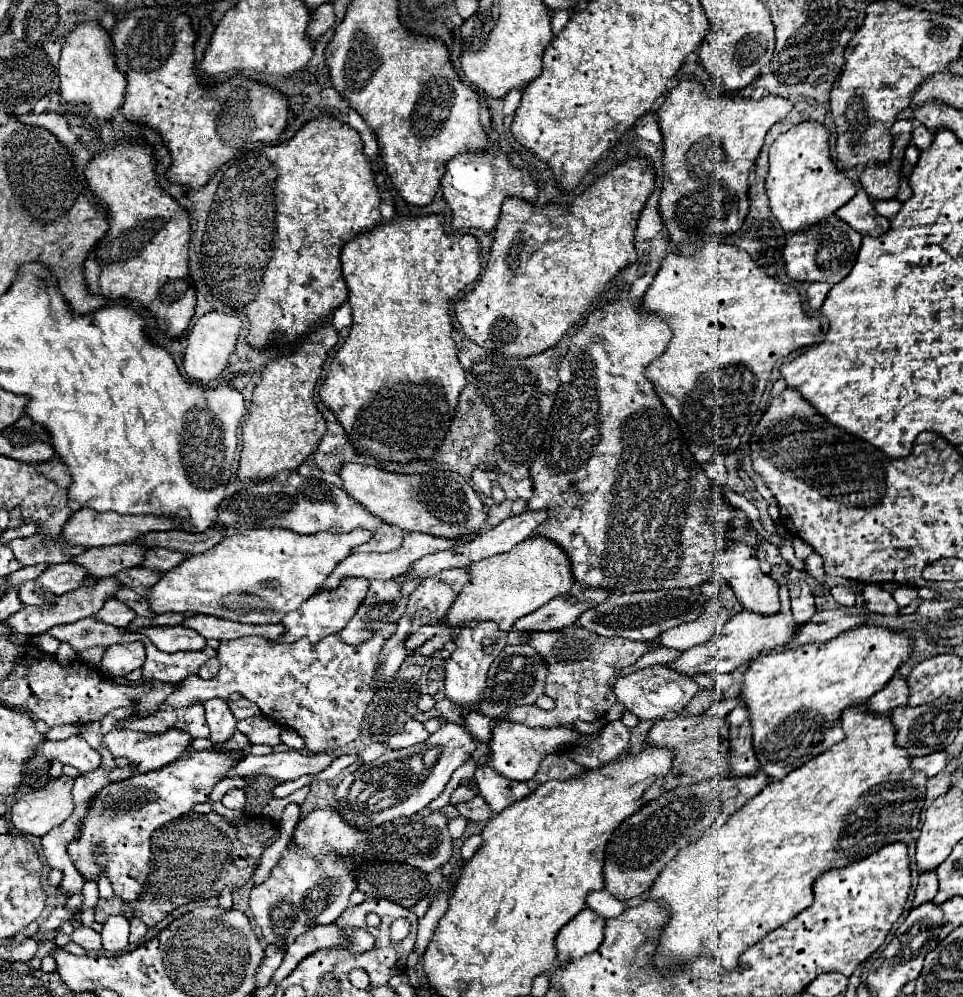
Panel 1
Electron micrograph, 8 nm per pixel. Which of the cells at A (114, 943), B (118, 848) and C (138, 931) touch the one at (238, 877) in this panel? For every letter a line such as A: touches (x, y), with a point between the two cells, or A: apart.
A: touches (116, 915)
B: touches (151, 860)
C: touches (141, 920)

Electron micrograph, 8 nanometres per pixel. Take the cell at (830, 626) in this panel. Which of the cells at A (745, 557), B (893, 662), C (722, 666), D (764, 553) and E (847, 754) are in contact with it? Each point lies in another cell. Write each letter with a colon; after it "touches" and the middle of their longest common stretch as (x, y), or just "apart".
A: apart
B: touches (825, 641)
C: touches (792, 636)
D: apart
E: apart

